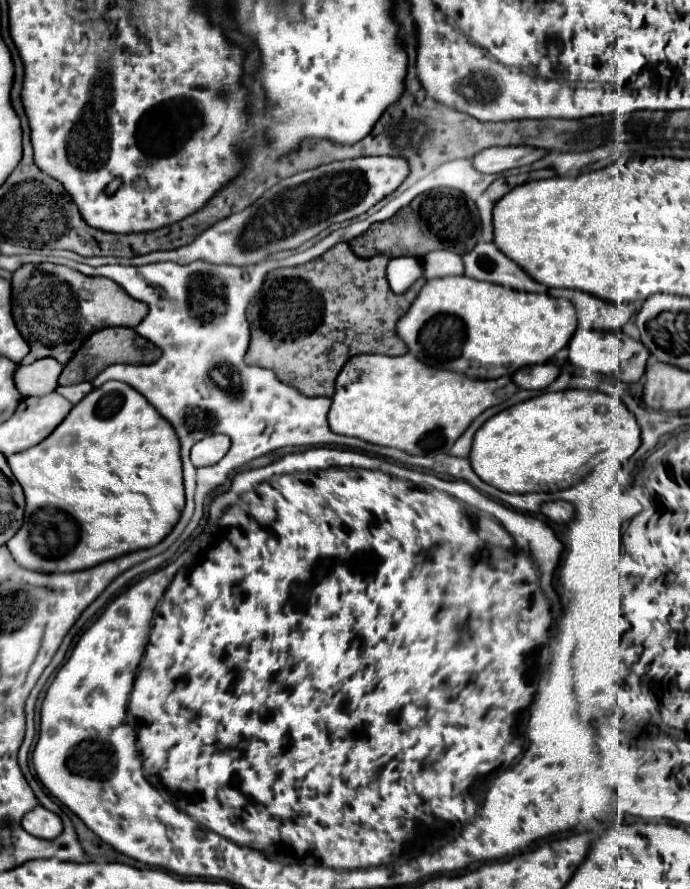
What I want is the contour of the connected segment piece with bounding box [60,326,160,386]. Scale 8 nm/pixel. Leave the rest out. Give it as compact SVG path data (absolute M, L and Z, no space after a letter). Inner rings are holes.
M124 326L102 328L96 334L92 334L92 344L82 346L78 356L74 356L74 360L70 364L66 364L66 368L62 370L60 384L68 386L68 384L72 384L72 380L76 384L78 382L92 382L110 364L152 364L158 358L160 358L160 348L154 346L152 342L148 342L146 338L142 338L140 334L136 334L134 328L124 328Z

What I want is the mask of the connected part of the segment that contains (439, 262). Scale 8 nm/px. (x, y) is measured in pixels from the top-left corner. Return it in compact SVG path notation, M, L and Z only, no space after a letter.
M450 250L428 252L426 256L422 256L420 262L422 262L422 270L424 270L426 280L464 274L462 258L458 254L454 254L454 252L450 252Z

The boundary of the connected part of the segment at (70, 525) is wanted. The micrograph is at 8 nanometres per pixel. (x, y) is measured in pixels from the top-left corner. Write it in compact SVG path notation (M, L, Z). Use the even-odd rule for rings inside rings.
M106 382L100 388L94 388L88 396L84 396L64 418L64 422L40 444L8 456L8 464L20 486L24 488L26 494L26 516L22 528L8 540L8 548L14 556L14 560L36 572L76 572L76 570L86 570L88 566L96 566L100 562L106 562L108 558L118 558L120 554L152 548L158 542L162 542L174 528L174 524L180 518L180 512L184 508L184 478L182 478L182 460L180 460L180 440L176 436L176 430L172 424L162 418L156 408L132 386L124 382Z

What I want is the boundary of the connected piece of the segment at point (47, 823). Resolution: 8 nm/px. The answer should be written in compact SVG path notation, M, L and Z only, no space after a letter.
M36 806L34 810L30 810L24 818L22 818L22 826L26 832L30 832L32 836L38 838L46 838L52 840L56 836L62 834L62 820L58 814L46 810L44 806Z

